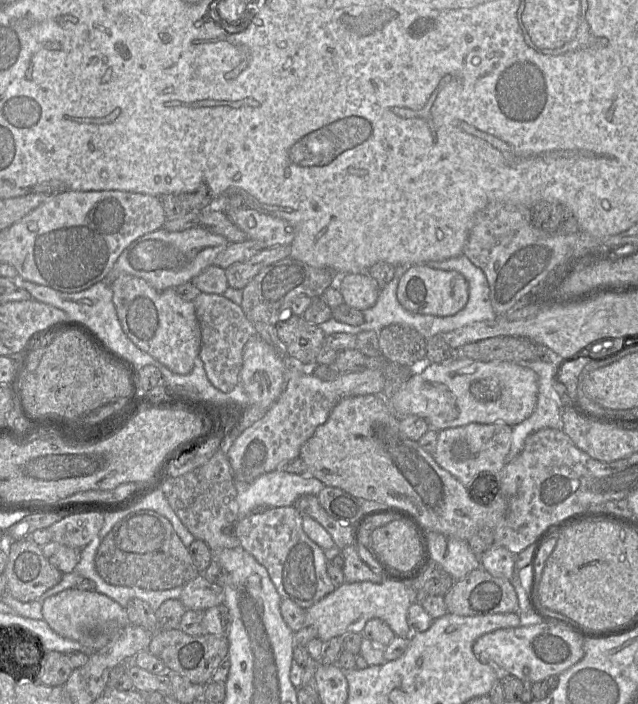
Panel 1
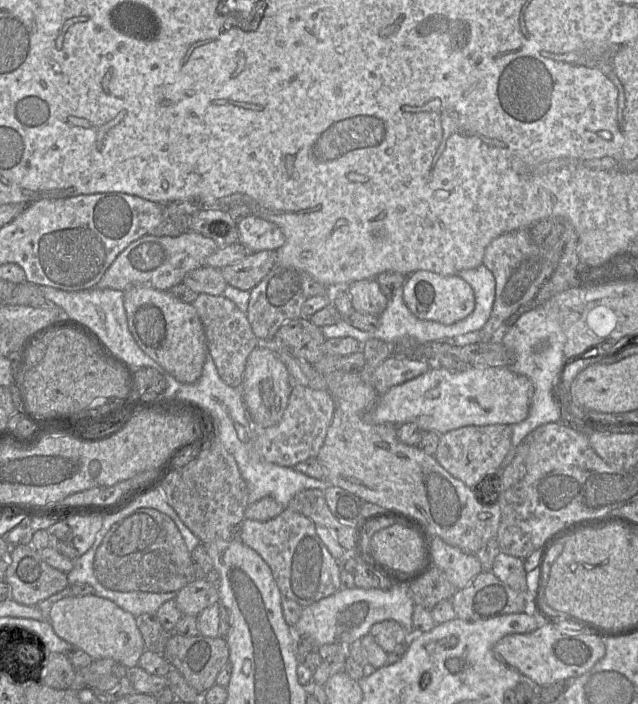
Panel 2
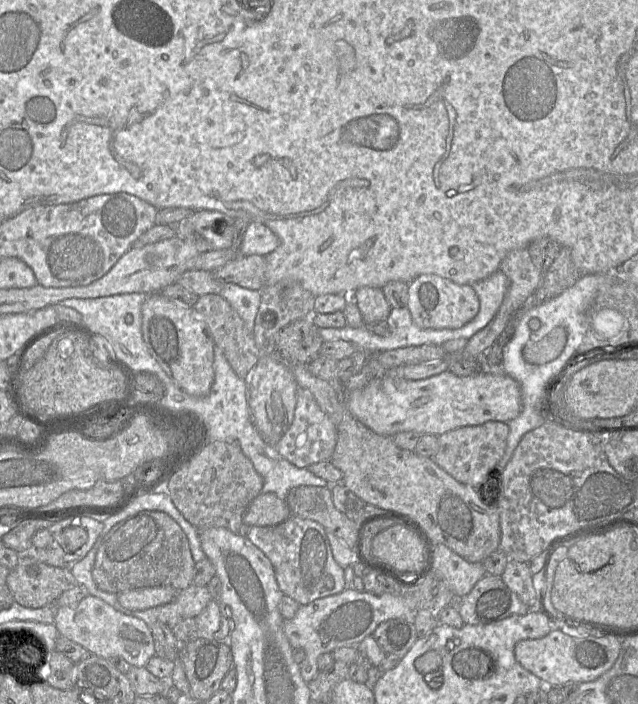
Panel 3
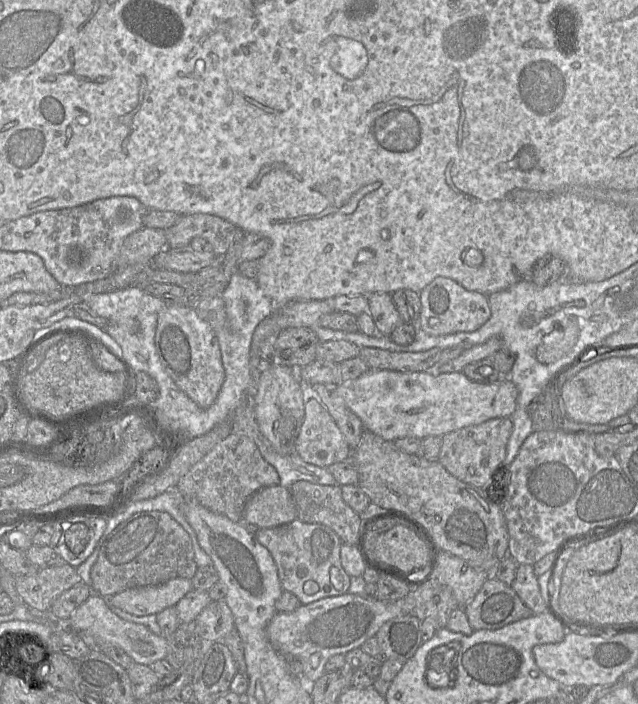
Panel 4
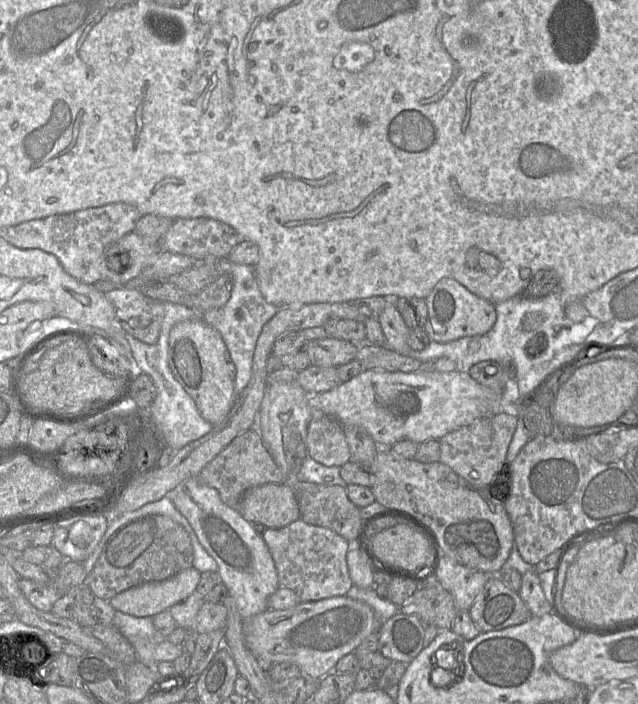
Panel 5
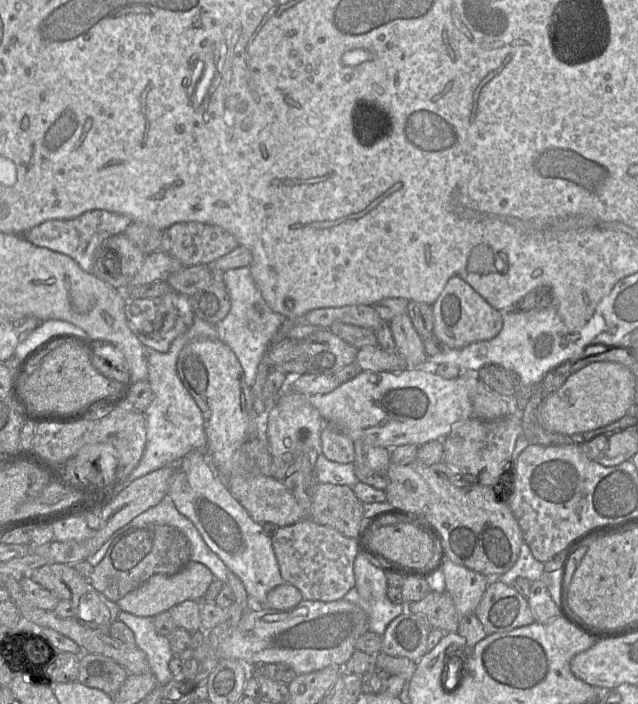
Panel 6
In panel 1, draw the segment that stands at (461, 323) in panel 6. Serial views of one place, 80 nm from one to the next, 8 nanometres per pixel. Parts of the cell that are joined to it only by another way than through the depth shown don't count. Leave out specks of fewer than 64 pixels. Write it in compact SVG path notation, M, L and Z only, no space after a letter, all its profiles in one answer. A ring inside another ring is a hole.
M413 265L401 277L397 299L408 311L433 316L451 316L462 310L469 299L469 285L462 274L454 270L441 270L426 265Z

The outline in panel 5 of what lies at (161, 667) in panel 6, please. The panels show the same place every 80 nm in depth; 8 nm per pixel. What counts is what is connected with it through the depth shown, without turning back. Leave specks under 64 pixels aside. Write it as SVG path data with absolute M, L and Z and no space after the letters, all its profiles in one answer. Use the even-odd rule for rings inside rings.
M115 610L113 625L128 639L136 652L137 661L156 669L154 651L164 637L155 627L153 617L136 617Z

